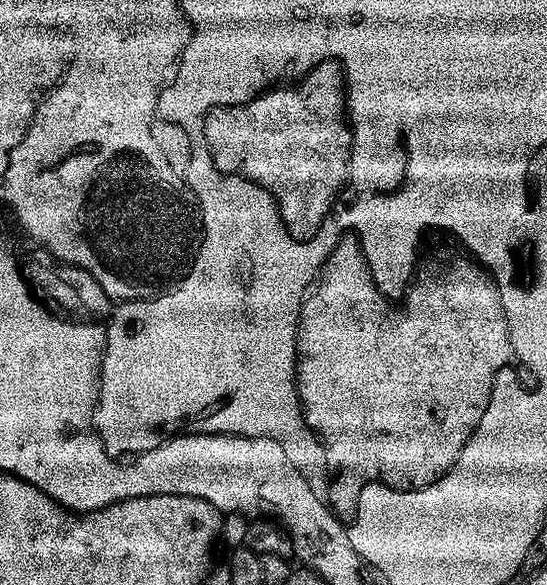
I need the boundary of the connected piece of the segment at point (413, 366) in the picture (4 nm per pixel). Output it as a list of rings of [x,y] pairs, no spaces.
[[[350,240],[344,241],[344,245],[337,248],[336,254],[332,254],[330,256],[330,261],[328,261],[328,269],[322,272],[322,280],[320,282],[319,289],[316,289],[315,294],[312,294],[311,300],[309,300],[304,306],[304,326],[302,327],[302,393],[304,393],[306,413],[310,415],[310,421],[312,421],[313,427],[319,428],[322,436],[328,438],[330,464],[332,465],[333,471],[336,473],[334,481],[330,486],[330,490],[332,489],[333,494],[333,503],[331,502],[331,505],[333,507],[340,506],[340,508],[347,507],[348,493],[357,489],[358,486],[356,477],[364,478],[360,480],[363,480],[365,483],[380,482],[384,486],[391,486],[392,489],[396,490],[400,486],[421,486],[424,485],[424,481],[431,480],[431,478],[439,476],[440,470],[445,470],[445,468],[448,467],[448,462],[452,462],[455,459],[457,448],[467,440],[469,429],[477,422],[477,419],[480,418],[482,400],[487,400],[488,398],[488,381],[490,380],[490,375],[492,375],[493,371],[496,370],[496,366],[501,366],[501,363],[504,363],[505,356],[506,340],[504,338],[502,311],[500,311],[500,309],[496,306],[496,293],[490,292],[487,281],[482,280],[478,276],[477,271],[469,272],[469,274],[466,275],[466,280],[462,280],[461,276],[454,276],[452,278],[448,278],[447,280],[442,280],[442,285],[436,286],[429,294],[419,294],[418,300],[410,303],[410,309],[408,309],[407,312],[393,312],[393,310],[387,310],[384,306],[384,302],[378,301],[376,289],[368,283],[368,270],[364,270],[362,268],[362,263],[360,263],[360,254],[356,254],[354,252],[354,248]]]

